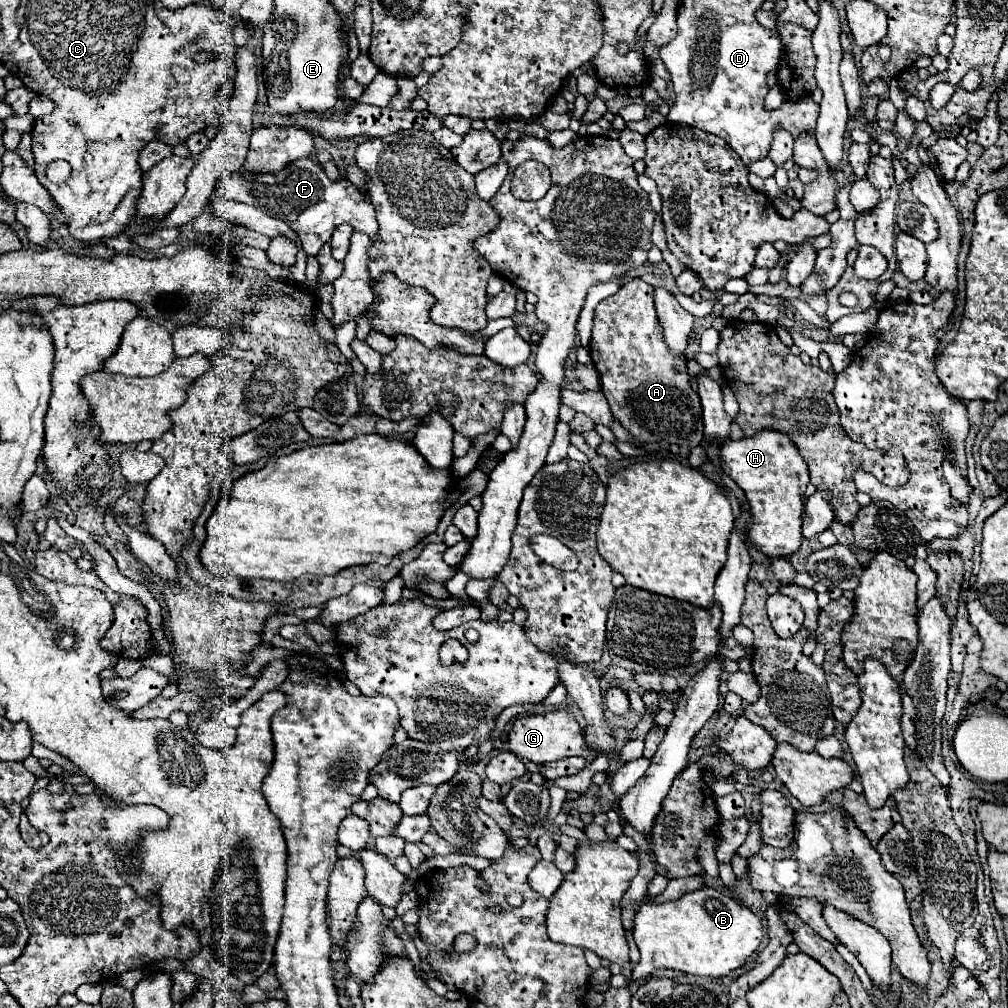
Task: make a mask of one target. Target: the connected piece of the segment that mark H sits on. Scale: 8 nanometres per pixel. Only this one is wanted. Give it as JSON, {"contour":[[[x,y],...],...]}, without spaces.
{"contour":[[[773,430],[751,438],[727,440],[721,444],[721,468],[745,492],[751,506],[751,526],[747,540],[769,558],[787,558],[801,546],[803,494],[809,484],[809,470],[793,442]]]}

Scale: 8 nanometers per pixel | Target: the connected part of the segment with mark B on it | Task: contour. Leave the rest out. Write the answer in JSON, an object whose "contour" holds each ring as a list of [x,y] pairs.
{"contour":[[[705,886],[675,902],[643,902],[635,914],[633,938],[641,952],[641,960],[633,968],[631,982],[627,984],[631,994],[635,994],[643,980],[659,968],[673,968],[693,976],[727,976],[735,968],[741,968],[759,948],[763,928],[761,918],[747,906],[717,888]]]}

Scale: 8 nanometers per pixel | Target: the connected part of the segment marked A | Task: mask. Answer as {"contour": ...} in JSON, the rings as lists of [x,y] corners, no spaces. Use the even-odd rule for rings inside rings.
{"contour":[[[639,278],[629,280],[615,296],[601,300],[595,308],[593,318],[593,338],[591,338],[591,358],[599,372],[601,390],[611,406],[613,416],[641,442],[669,442],[685,448],[695,448],[703,442],[703,418],[701,402],[695,390],[691,390],[687,360],[677,358],[665,346],[661,326],[657,322],[655,304],[653,304],[653,286],[645,284]]]}

